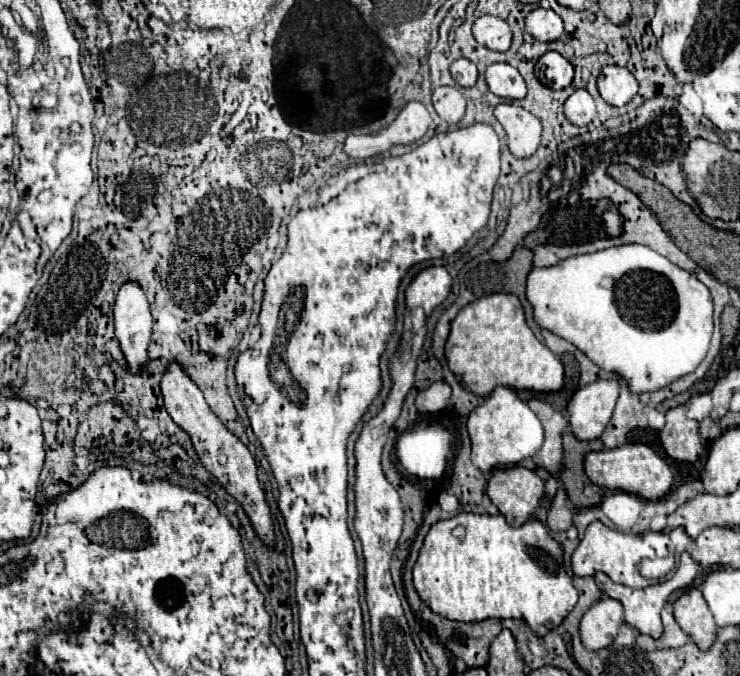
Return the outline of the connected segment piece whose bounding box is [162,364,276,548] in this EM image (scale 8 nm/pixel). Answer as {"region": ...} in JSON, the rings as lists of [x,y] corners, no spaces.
{"region":[[[172,364],[166,370],[166,374],[162,378],[162,394],[164,394],[164,404],[166,404],[168,414],[172,416],[172,420],[178,426],[182,426],[190,434],[192,444],[194,444],[204,468],[208,472],[212,472],[216,476],[216,480],[224,486],[224,490],[242,504],[258,538],[266,546],[272,548],[276,542],[274,522],[272,522],[264,492],[262,492],[258,478],[256,478],[256,462],[254,462],[252,454],[248,452],[248,448],[232,432],[228,432],[228,428],[218,420],[218,416],[206,404],[200,388],[182,372],[182,368],[178,364]]]}

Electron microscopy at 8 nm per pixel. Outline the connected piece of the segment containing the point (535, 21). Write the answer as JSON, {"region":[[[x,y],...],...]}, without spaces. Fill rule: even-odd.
{"region":[[[536,8],[526,16],[526,32],[540,42],[554,42],[564,36],[562,18],[550,8]]]}

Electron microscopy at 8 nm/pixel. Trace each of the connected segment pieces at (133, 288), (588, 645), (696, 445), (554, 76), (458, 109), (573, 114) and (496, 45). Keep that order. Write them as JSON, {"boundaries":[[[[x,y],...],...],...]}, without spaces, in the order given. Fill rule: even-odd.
{"boundaries":[[[[136,282],[120,288],[116,306],[116,338],[130,374],[142,374],[148,364],[148,344],[152,332],[152,314],[146,294]]],[[[604,596],[598,600],[580,622],[580,636],[586,650],[600,650],[612,644],[624,624],[624,608],[618,600]]],[[[676,406],[666,412],[666,426],[660,430],[660,440],[670,458],[694,462],[702,452],[702,442],[698,422],[686,418],[686,410],[686,406]]],[[[546,52],[540,60],[538,60],[538,78],[542,84],[558,90],[558,88],[566,88],[572,84],[574,78],[574,68],[572,64],[558,52]]],[[[440,86],[432,94],[434,108],[442,120],[448,124],[458,124],[464,118],[466,98],[454,86]]],[[[584,88],[574,90],[574,94],[564,102],[564,114],[574,126],[588,126],[596,118],[594,98]]],[[[496,16],[476,18],[472,26],[472,34],[478,44],[486,46],[488,50],[496,50],[496,52],[506,52],[512,42],[510,26],[502,18],[496,18]]]]}

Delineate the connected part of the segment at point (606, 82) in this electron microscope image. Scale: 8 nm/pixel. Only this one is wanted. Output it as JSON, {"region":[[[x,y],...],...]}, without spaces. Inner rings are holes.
{"region":[[[606,66],[606,68],[602,68],[600,78],[598,78],[598,92],[608,104],[624,106],[636,96],[638,82],[628,72],[628,68]]]}

